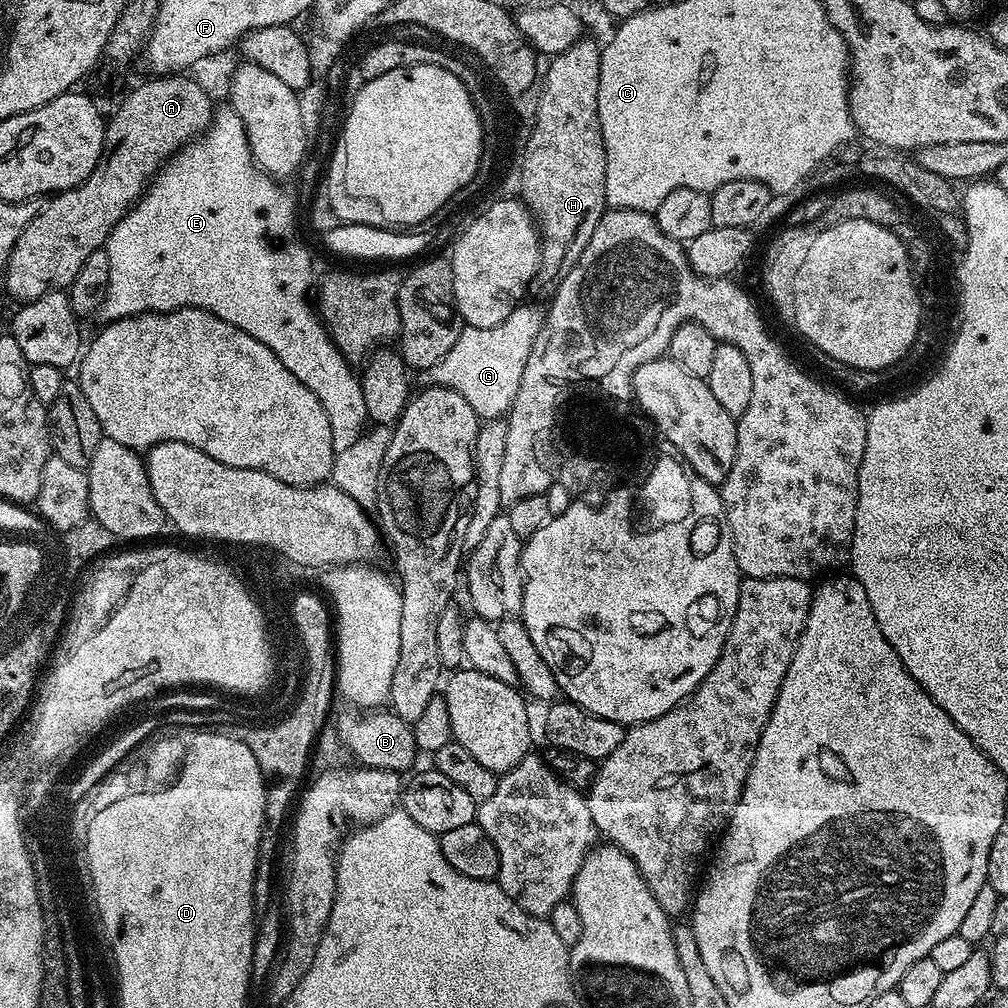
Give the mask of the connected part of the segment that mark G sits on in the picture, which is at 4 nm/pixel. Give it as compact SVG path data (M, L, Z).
M525 302L515 308L510 318L498 322L498 326L461 330L450 354L427 369L426 376L432 379L429 381L462 394L481 421L507 417L514 394L518 394L518 382L522 382L522 370L526 370L526 358L530 358L530 350L544 324L545 313L530 304Z

